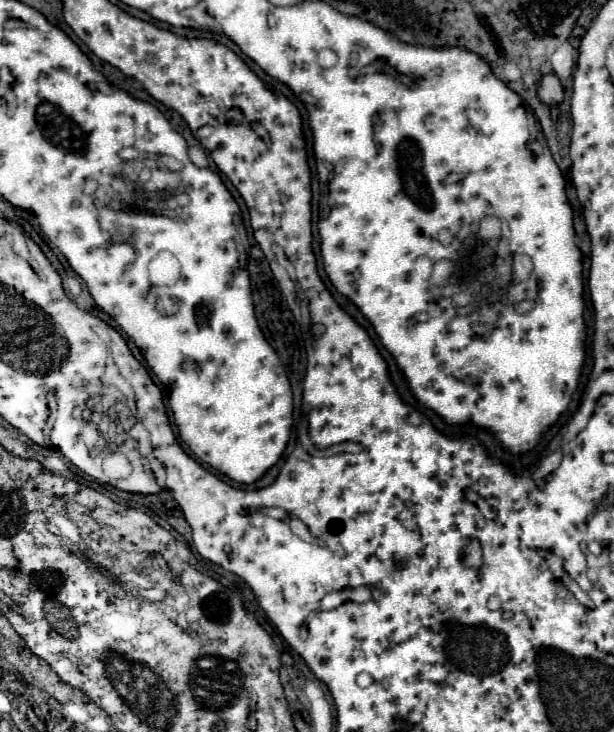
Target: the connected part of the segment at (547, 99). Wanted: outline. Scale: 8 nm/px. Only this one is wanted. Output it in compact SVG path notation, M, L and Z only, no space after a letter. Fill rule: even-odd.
M554 73L542 75L540 79L540 87L538 87L538 99L544 105L560 105L564 99L564 89L560 79Z

